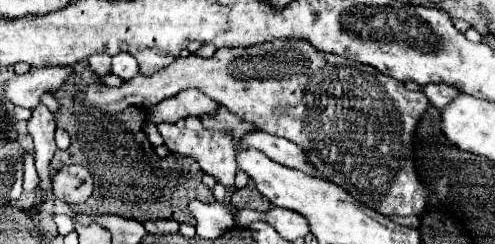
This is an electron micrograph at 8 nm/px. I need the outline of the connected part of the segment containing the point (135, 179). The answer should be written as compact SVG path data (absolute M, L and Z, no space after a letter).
M88 60L74 64L74 76L58 90L56 98L62 108L56 112L58 128L70 134L70 148L56 150L50 166L62 168L66 164L82 164L94 176L92 198L80 206L70 206L76 214L100 216L116 214L124 218L134 218L138 222L148 220L178 220L180 224L196 224L196 218L188 210L188 202L198 198L210 202L210 188L202 184L202 170L194 158L182 154L168 154L160 158L148 136L144 132L146 110L138 106L128 106L120 114L100 114L100 110L78 102L78 94L86 86L102 86L100 76L88 66Z

